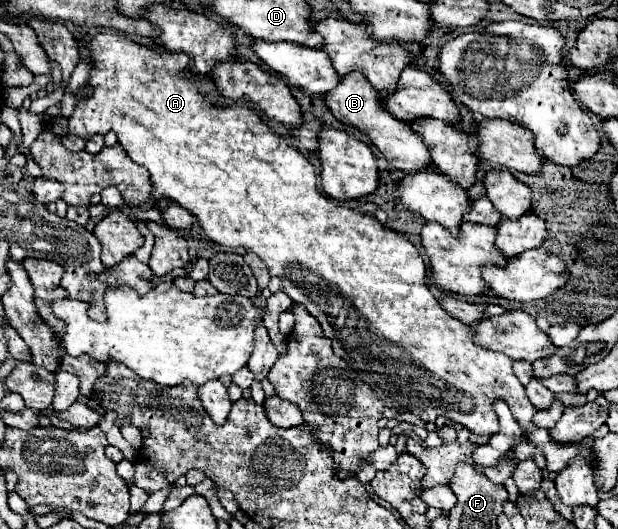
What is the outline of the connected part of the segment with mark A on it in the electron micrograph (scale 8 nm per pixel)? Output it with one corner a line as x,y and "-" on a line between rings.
99,32
95,34
93,38
85,36
85,42
87,42
87,48
91,52
91,60
93,60
93,72
89,76
89,84
93,86
93,96
89,100
83,100
81,94
79,94
79,102
77,102
77,108
75,112
69,116
69,134
75,134
83,140
89,140
93,134
107,134
109,130
113,130
121,142
121,146
125,148
125,152
129,154
129,158
141,166
145,166
149,170
149,176
153,180
153,198
159,200
163,196
167,196
169,200
177,202
179,206
183,206
185,210
189,210
191,214
195,214
197,222
201,224
203,232
207,234
209,240
213,240
215,244
221,244
221,246
243,246
243,248
249,248
251,252
255,252
269,268
269,274
271,276
279,276
283,280
283,292
291,296
291,300
295,304
303,304
321,324
323,328
323,334
331,340
333,344
333,352
337,356
341,356
349,366
351,370
357,374
359,380
363,380
365,384
369,384
373,388
373,392
379,396
379,400
387,406
387,408
395,408
397,414
415,414
419,416
421,420
425,422
435,422
437,416
445,416
453,422
459,422
463,424
465,428
469,428
471,432
475,432
477,436
487,436
491,438
497,430
499,430
499,420
497,420
497,414
493,410
493,404
497,400
503,400
509,404
509,408
513,410
513,416
517,418
517,422
521,424
523,432
527,432
525,440
537,448
543,450
543,456
547,460
547,466
545,470
549,472
559,472
563,468
567,468
569,460
577,458
577,456
583,456
585,460
589,460
589,464
595,468
595,452
593,452
593,438
585,438
583,442
577,442
577,444
557,444
555,440
551,440
549,436
549,430
547,428
537,428
533,424
533,416
535,416
535,408
533,404
529,404
529,398
525,394
525,386
519,382
519,378
513,374
513,360
509,360
505,354
499,354
499,352
489,352
477,344
473,344
473,328
463,324
461,320
457,320
455,316
451,316
441,304
437,298
433,298
427,282
425,282
425,262
423,258
419,256
419,252
415,250
415,246
399,232
383,226
375,216
371,214
361,214
357,210
351,210
351,208
345,208
345,206
339,206
337,202
333,202
331,198
323,196
321,192
317,192
317,176
315,176
315,170
313,166
307,162
307,158
291,148
287,144
287,140
283,140
281,136
277,136
275,132
271,132
271,128
261,120
261,116
249,108
249,106
217,106
213,104
211,100
207,100
205,96
201,96
197,92
197,88
183,80
179,74
187,68
189,64
189,56
179,52
155,52
151,48
145,48
125,36
119,36
119,34
113,34
113,32

